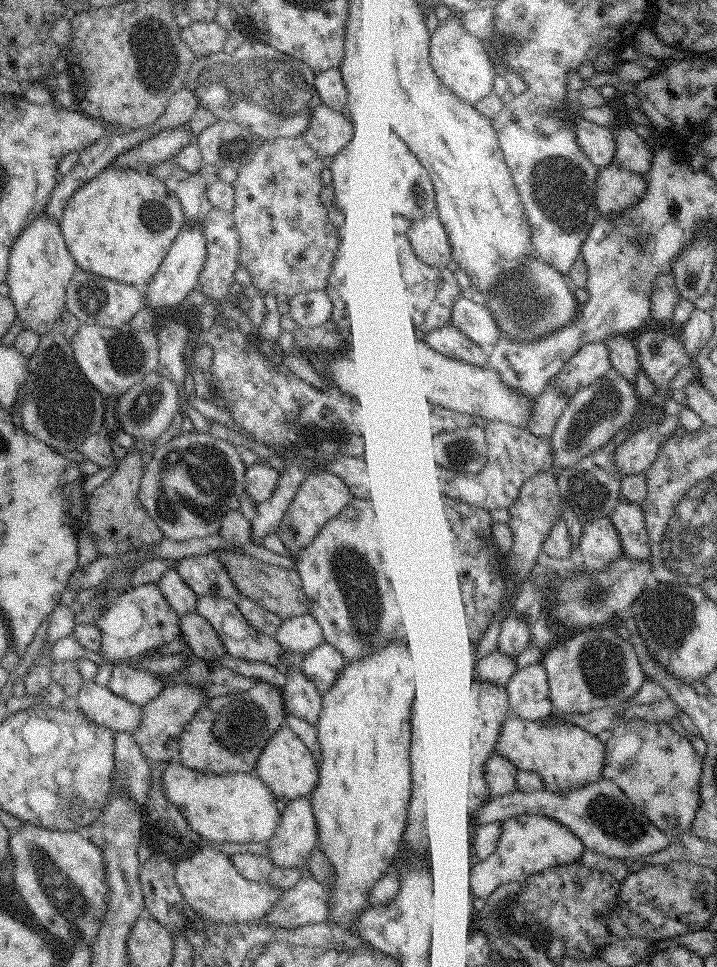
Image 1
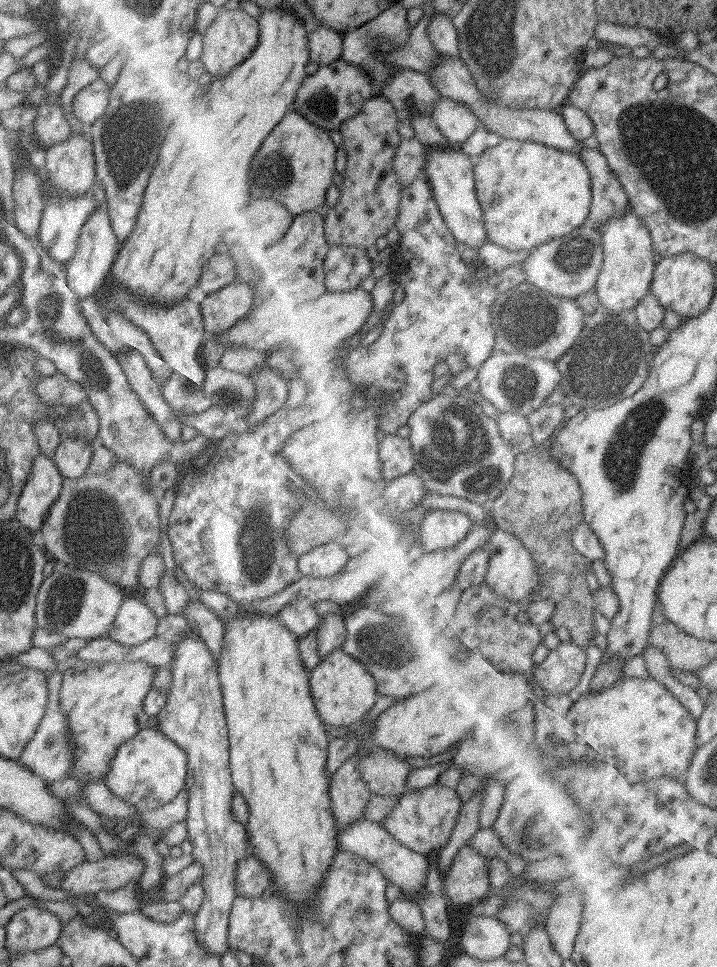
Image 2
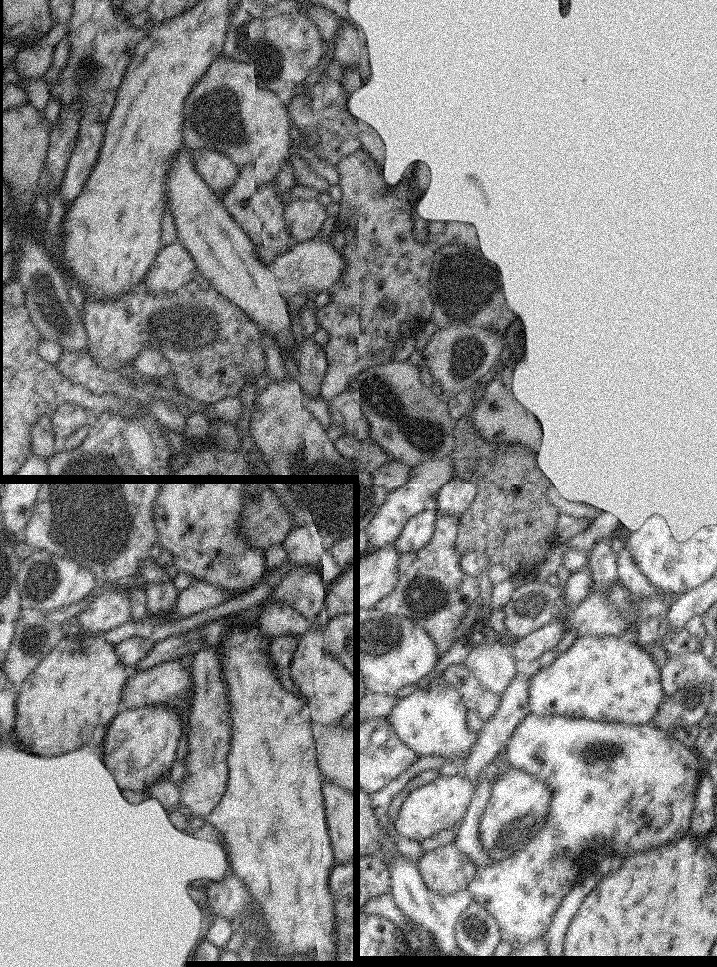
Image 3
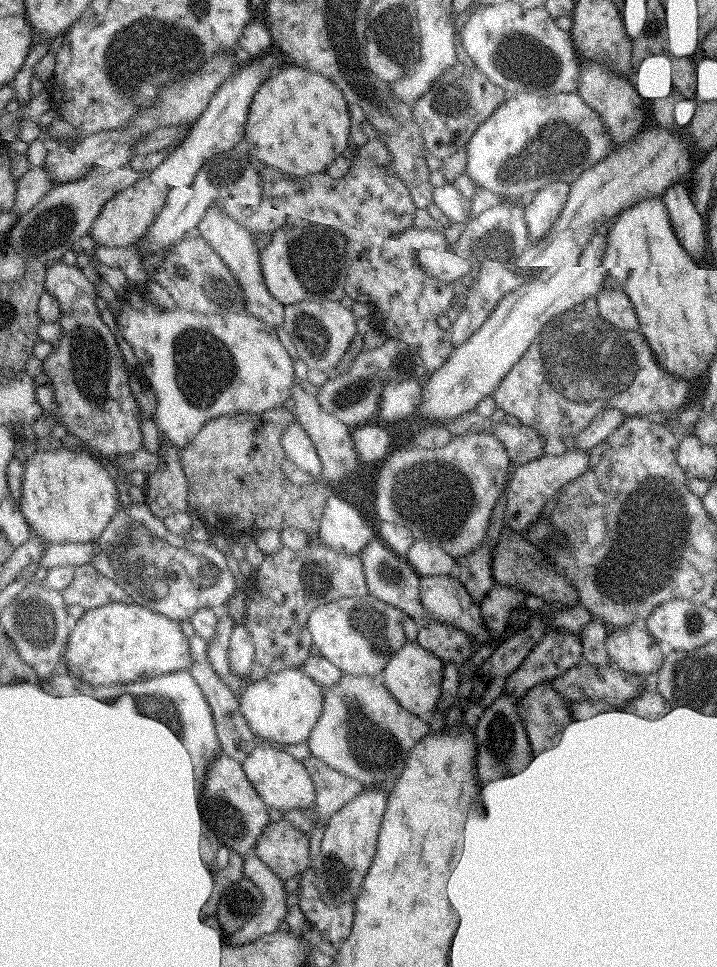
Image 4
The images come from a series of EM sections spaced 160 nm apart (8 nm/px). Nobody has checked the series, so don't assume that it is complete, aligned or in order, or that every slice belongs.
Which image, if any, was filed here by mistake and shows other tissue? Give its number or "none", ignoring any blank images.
none

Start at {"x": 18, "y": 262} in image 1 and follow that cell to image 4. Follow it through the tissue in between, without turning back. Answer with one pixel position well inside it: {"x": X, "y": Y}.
{"x": 235, "y": 246}

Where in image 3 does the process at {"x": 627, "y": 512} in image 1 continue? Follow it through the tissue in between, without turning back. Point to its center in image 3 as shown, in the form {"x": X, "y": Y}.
{"x": 19, "y": 490}

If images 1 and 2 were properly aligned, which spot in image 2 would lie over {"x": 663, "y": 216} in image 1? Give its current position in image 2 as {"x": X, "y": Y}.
{"x": 37, "y": 171}

